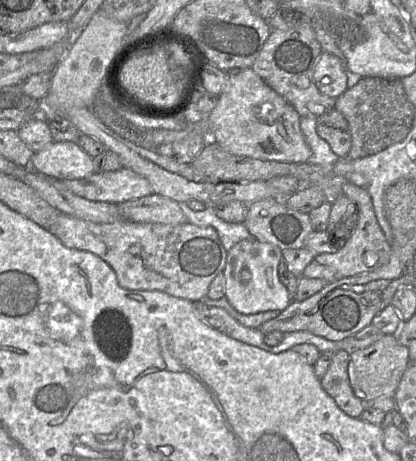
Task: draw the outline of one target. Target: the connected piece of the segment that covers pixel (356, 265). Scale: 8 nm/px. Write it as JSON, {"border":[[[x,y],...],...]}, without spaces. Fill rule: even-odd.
{"border":[[[345,179],[341,193],[354,202],[357,207],[357,226],[351,237],[339,250],[334,253],[316,254],[314,258],[319,264],[332,268],[338,279],[375,271],[389,261],[391,254],[391,246],[377,221],[373,203],[367,190],[351,180]]]}

